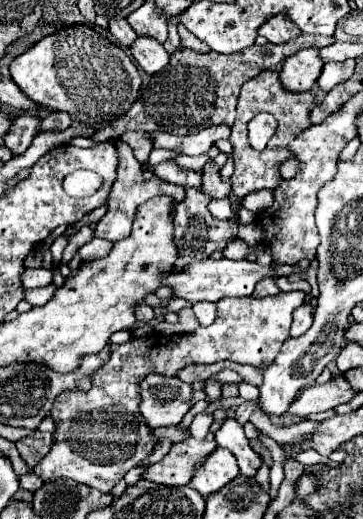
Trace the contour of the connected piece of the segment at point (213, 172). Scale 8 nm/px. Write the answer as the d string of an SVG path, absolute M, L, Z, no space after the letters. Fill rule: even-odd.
M207 163L203 167L203 187L201 191L209 195L211 199L227 199L231 195L231 185L223 183L219 177L219 167L213 163Z

